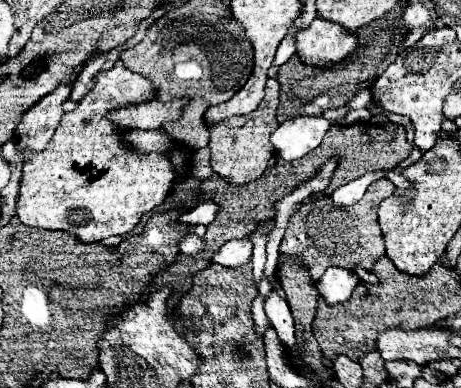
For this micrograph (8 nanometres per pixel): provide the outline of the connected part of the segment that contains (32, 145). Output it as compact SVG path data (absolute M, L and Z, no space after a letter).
M62 83L54 93L40 99L30 111L22 115L18 125L18 149L20 151L34 151L40 153L52 139L60 117L64 115L62 103L70 97L72 85Z

